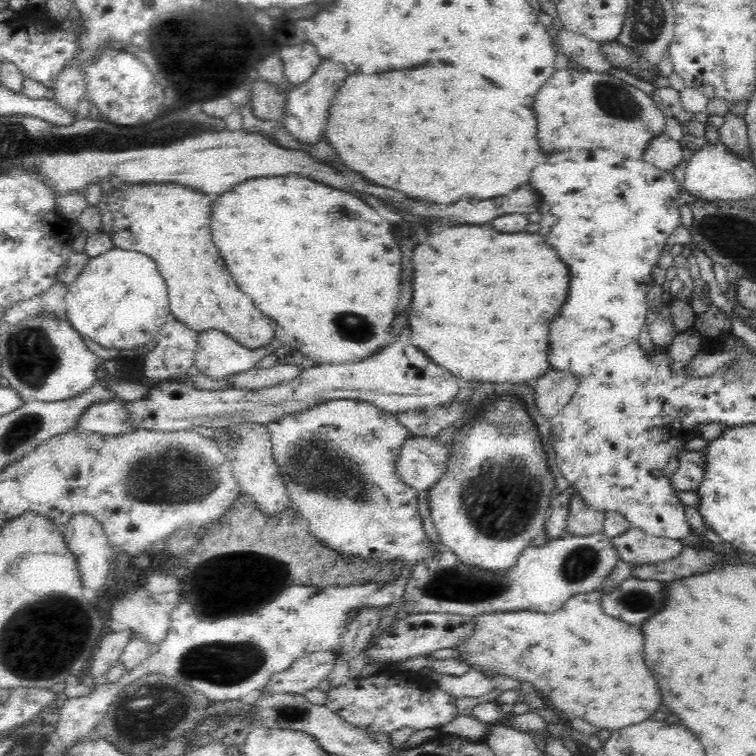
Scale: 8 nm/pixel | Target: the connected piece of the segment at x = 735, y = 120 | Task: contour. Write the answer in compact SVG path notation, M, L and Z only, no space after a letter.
M723 108L723 117L725 121L718 129L718 142L724 143L732 153L748 154L749 138L743 111Z

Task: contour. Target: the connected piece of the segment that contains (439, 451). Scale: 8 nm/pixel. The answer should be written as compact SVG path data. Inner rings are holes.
M411 436L401 446L395 469L404 484L427 490L445 471L450 448L432 437Z

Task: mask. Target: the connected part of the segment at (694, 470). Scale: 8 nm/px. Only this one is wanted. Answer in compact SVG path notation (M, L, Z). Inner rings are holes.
M685 450L679 457L678 470L670 481L678 491L696 491L704 480L704 451Z

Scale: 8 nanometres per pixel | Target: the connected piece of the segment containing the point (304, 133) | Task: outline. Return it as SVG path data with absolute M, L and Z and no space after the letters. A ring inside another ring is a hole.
M322 60L314 74L306 82L295 85L287 92L286 110L284 110L286 118L282 120L282 123L297 141L314 144L314 142L322 140L322 132L326 128L331 100L346 78L348 78L348 70L344 65Z

